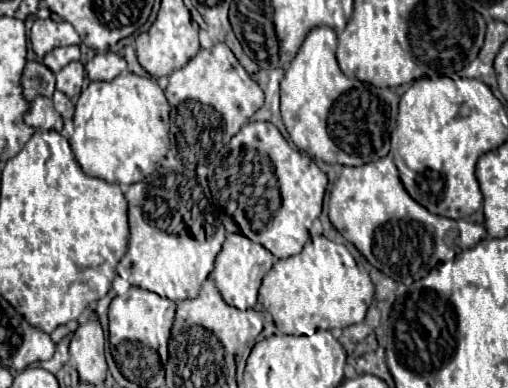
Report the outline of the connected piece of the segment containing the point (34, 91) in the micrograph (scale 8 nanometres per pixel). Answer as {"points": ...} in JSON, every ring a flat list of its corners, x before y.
{"points":[[28,61,22,73,22,87,24,87,24,97,28,101,34,101,36,97,52,97,54,93,54,73,38,63,38,61]]}

